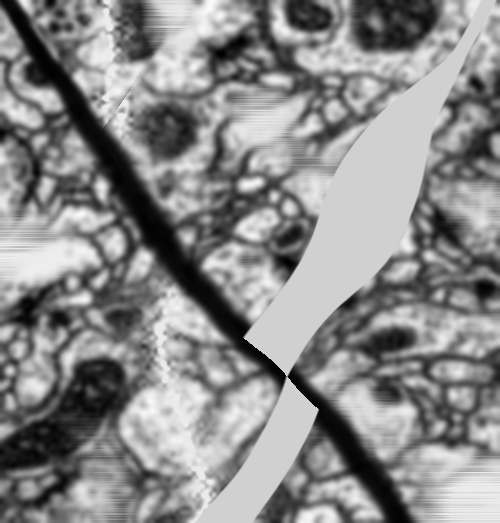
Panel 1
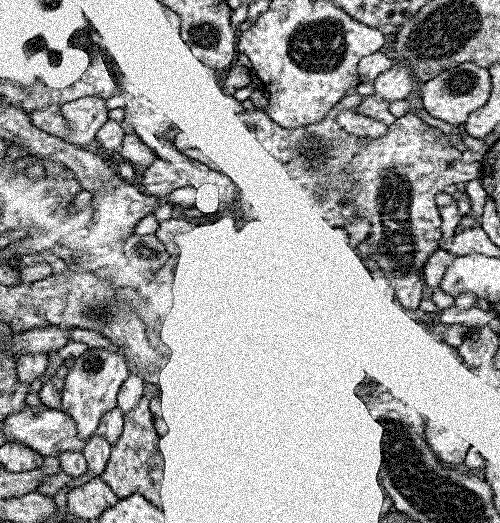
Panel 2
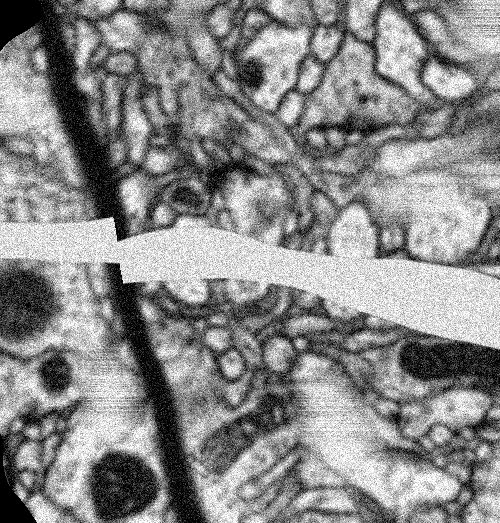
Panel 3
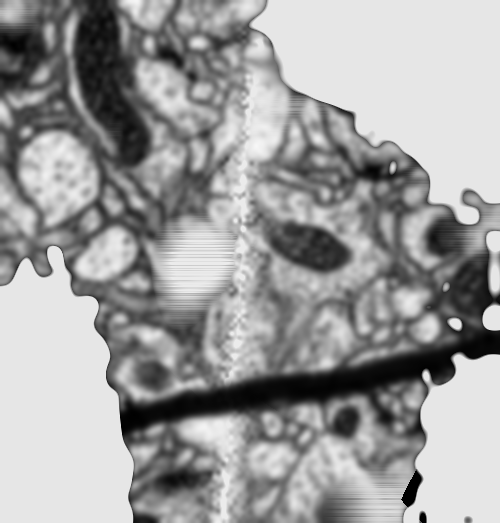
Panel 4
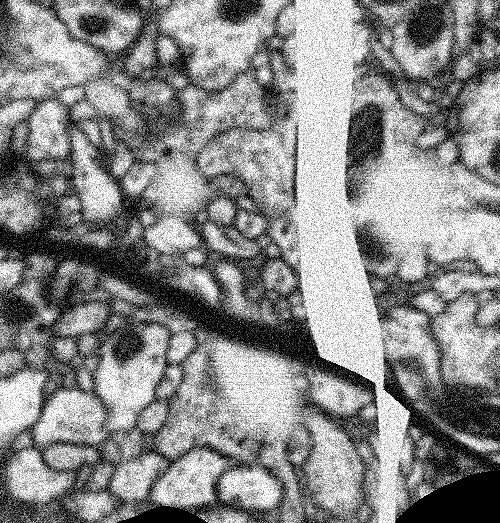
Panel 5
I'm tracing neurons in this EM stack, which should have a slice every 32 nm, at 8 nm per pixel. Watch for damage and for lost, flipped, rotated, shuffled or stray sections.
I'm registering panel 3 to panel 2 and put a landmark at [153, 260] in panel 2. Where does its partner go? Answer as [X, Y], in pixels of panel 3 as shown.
[200, 198]

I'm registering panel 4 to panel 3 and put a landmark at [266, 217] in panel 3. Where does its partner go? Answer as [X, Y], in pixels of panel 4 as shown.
[158, 370]

